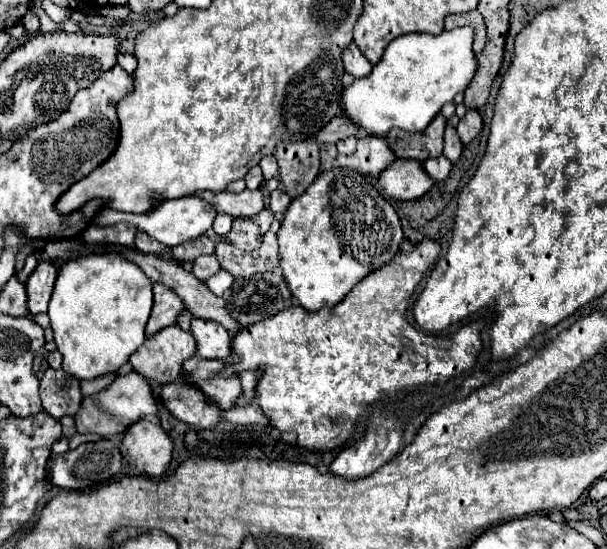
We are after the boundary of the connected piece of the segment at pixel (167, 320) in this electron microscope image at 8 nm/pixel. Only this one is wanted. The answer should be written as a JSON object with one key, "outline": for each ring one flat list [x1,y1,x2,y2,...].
{"outline":[[163,283,153,285,153,295,155,295,155,303,153,303,153,311,145,335,153,335,169,325,177,325,177,317,185,309,181,297,173,289,165,287]]}

